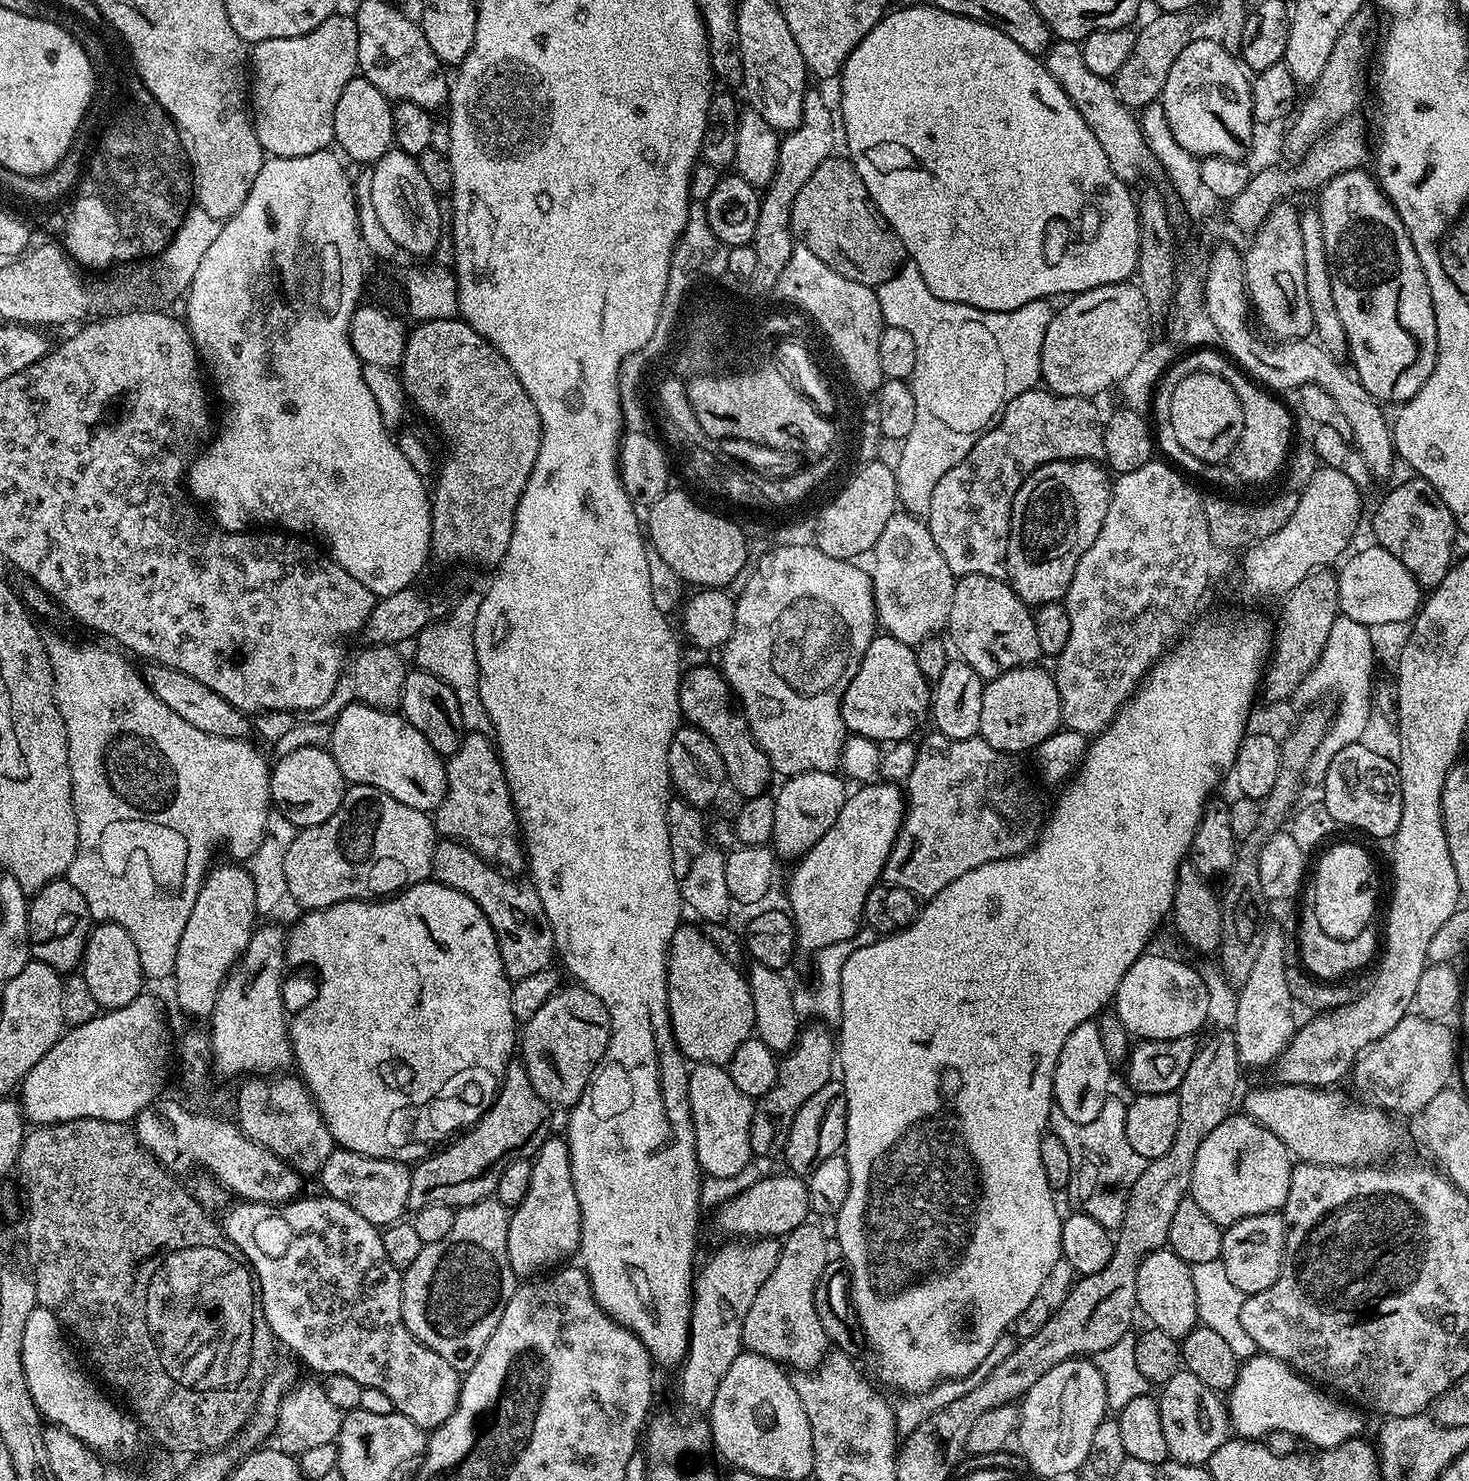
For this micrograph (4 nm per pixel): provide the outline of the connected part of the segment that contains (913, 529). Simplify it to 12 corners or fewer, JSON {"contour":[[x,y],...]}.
{"contour":[[898,510],[870,567],[879,627],[913,646],[948,626],[957,577]]}

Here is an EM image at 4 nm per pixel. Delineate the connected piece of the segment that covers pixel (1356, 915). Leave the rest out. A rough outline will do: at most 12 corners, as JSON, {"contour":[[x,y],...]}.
{"contour":[[1367,850],[1319,853],[1310,896],[1330,938],[1358,938],[1376,912]]}

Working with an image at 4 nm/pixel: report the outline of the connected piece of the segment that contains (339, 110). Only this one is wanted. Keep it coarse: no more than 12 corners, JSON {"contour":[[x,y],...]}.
{"contour":[[359,74],[334,109],[335,143],[371,166],[393,147],[388,97]]}

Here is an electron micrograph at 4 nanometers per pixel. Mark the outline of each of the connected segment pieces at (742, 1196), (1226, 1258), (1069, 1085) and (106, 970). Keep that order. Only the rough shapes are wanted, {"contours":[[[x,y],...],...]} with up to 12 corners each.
{"contours":[[[764,1176],[716,1212],[728,1238],[783,1238],[809,1219],[807,1183]],[[1280,1212],[1223,1229],[1220,1259],[1251,1294],[1274,1286],[1284,1264]],[[1096,1020],[1058,1054],[1052,1095],[1071,1121],[1102,1114],[1114,1065]],[[97,923],[82,975],[104,1010],[130,1006],[146,977],[134,938]]]}

